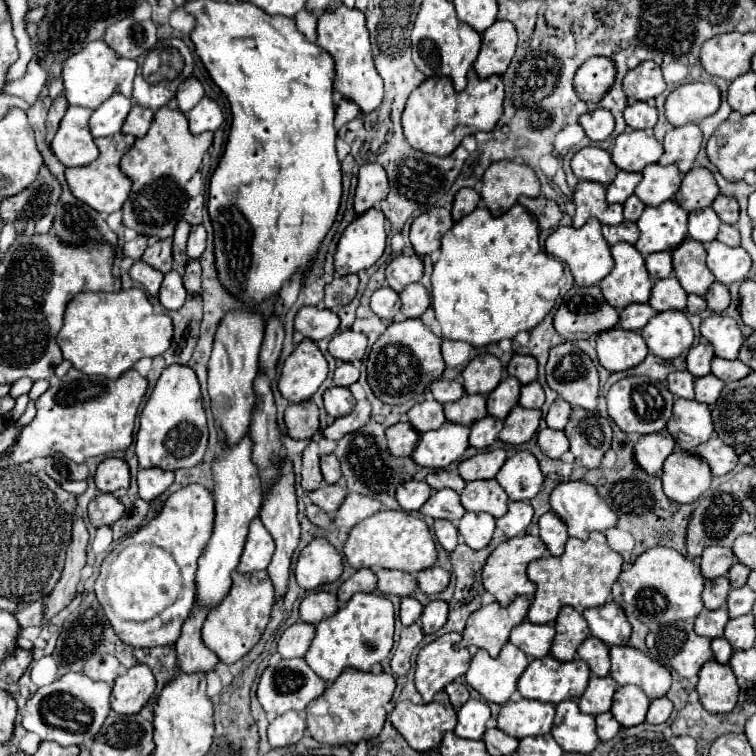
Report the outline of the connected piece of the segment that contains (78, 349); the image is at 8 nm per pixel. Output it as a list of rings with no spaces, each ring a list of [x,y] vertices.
[[[142,289],[118,293],[84,291],[78,293],[64,313],[64,325],[56,337],[62,355],[74,369],[86,375],[102,375],[108,379],[120,377],[142,357],[162,355],[172,343],[172,319],[164,313],[154,313]]]

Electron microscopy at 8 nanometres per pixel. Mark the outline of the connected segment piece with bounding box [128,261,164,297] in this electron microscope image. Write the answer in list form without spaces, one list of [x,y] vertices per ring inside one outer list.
[[[134,261],[134,265],[130,267],[128,275],[130,275],[136,283],[140,283],[142,287],[146,287],[152,297],[158,295],[158,289],[160,289],[160,283],[162,283],[162,277],[164,277],[162,271],[152,269],[152,267],[146,265],[144,261]]]

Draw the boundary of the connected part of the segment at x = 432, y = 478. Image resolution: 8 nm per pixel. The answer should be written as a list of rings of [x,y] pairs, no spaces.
[[[438,469],[438,471],[432,471],[428,473],[426,477],[426,483],[432,487],[432,489],[444,489],[444,487],[450,487],[454,489],[456,493],[460,493],[466,485],[466,481],[456,473],[456,471],[448,471],[448,469]]]

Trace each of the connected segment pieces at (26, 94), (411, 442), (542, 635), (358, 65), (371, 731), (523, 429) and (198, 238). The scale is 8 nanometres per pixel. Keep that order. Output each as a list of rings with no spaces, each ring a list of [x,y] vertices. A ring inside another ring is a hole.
[[[32,59],[28,63],[28,69],[26,69],[26,75],[22,79],[16,79],[16,81],[10,81],[6,83],[4,91],[10,93],[10,95],[16,95],[20,99],[24,99],[28,105],[32,105],[36,101],[36,95],[40,93],[40,87],[44,87],[46,83],[46,75],[44,75],[44,69],[36,63],[36,59]]]
[[[402,421],[396,423],[392,427],[388,427],[386,431],[386,439],[388,439],[388,451],[394,457],[410,457],[414,453],[414,447],[418,443],[418,433],[412,429],[410,423]]]
[[[520,623],[510,635],[510,641],[524,651],[528,657],[540,659],[550,653],[554,641],[554,627],[552,625],[534,625],[534,623]]]
[[[338,5],[334,11],[326,11],[318,19],[318,47],[328,51],[336,61],[336,79],[334,89],[348,101],[356,103],[362,113],[372,113],[380,107],[384,99],[384,83],[378,75],[372,59],[372,49],[368,41],[368,29],[364,13],[358,9],[346,9]]]
[[[346,669],[318,699],[306,709],[306,725],[310,735],[322,745],[356,745],[362,739],[374,739],[386,721],[386,703],[394,693],[394,677],[388,673],[364,673]]]
[[[516,405],[510,415],[504,419],[504,429],[500,431],[500,439],[508,445],[522,445],[532,439],[532,435],[538,431],[542,413],[538,409],[524,409]]]
[[[202,224],[194,225],[188,237],[188,257],[198,259],[206,248],[206,230]]]

